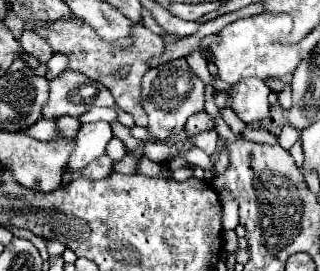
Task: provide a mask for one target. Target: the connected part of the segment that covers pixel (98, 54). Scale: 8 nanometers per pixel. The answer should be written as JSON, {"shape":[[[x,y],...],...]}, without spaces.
{"shape":[[[79,17],[61,19],[49,27],[35,27],[33,31],[51,45],[53,53],[63,53],[69,57],[67,71],[81,71],[85,77],[89,77],[93,81],[97,79],[99,83],[103,83],[111,91],[111,95],[115,97],[115,103],[123,111],[133,115],[135,125],[147,127],[147,115],[141,107],[141,79],[147,73],[147,61],[153,55],[161,55],[165,51],[165,43],[159,35],[151,33],[147,27],[137,23],[137,25],[133,25],[135,45],[129,49],[119,49],[119,47],[115,49],[113,45],[99,39],[97,33]]]}

